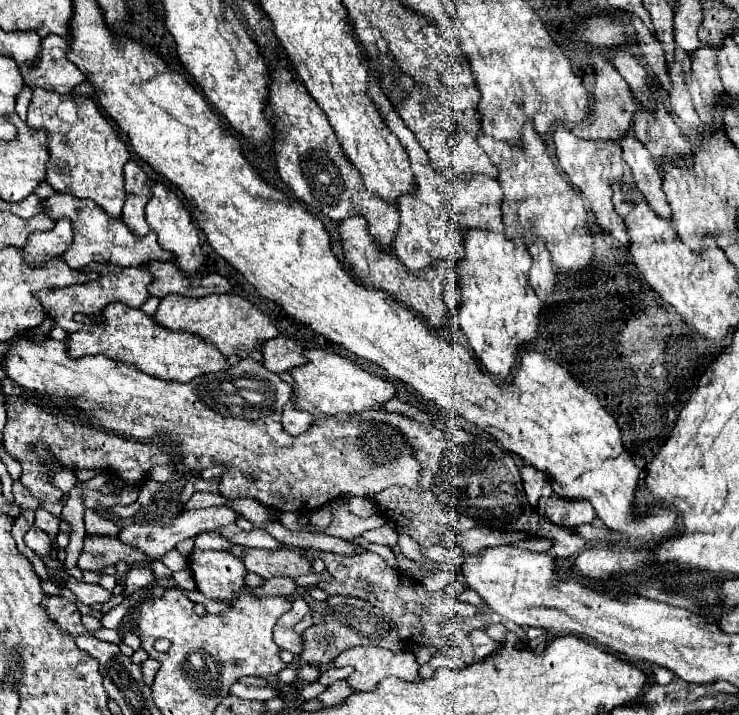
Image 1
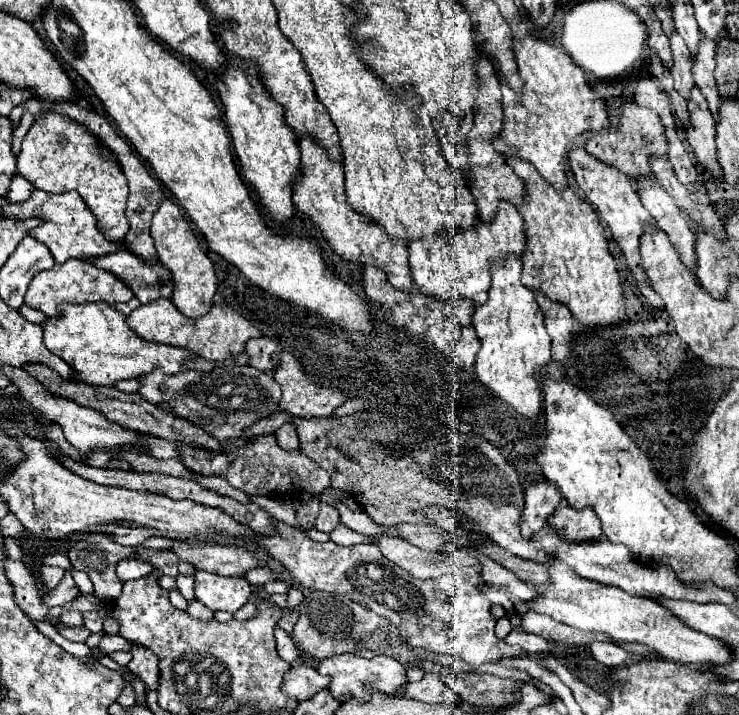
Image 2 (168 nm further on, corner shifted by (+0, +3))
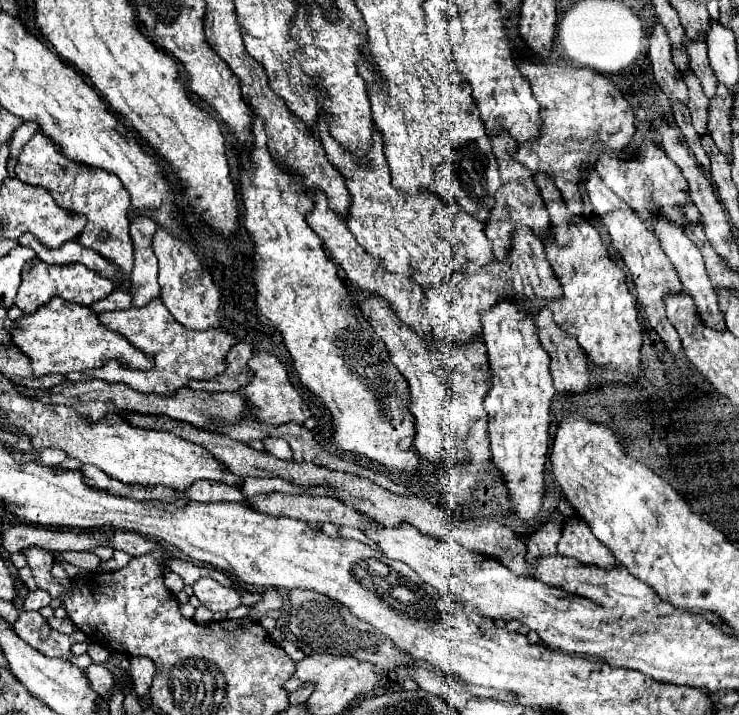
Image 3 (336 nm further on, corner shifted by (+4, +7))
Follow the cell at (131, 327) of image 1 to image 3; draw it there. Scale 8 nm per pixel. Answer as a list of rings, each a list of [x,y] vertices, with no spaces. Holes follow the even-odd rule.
[[[53,298],[37,312],[21,316],[17,326],[9,328],[9,336],[13,344],[31,360],[31,368],[37,378],[47,374],[69,374],[101,368],[111,358],[117,358],[137,370],[149,370],[153,366],[153,360],[149,360],[141,350],[133,348],[133,344],[119,334],[107,330],[91,308],[69,304],[61,298]]]

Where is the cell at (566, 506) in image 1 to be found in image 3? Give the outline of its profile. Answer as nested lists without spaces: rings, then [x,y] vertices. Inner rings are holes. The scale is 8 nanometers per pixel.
[[[569,520],[565,524],[557,550],[561,556],[575,558],[583,566],[597,566],[601,570],[611,570],[617,566],[609,548],[605,548],[581,520]]]

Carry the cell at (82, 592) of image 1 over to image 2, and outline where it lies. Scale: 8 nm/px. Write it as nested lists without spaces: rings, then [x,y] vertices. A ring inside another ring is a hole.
[[[65,572],[63,580],[61,580],[53,590],[49,590],[49,592],[45,594],[45,604],[49,604],[49,606],[63,606],[63,604],[71,602],[73,598],[77,598],[79,594],[81,594],[81,592],[79,592],[79,588],[77,588],[75,582],[73,582],[71,572]]]

